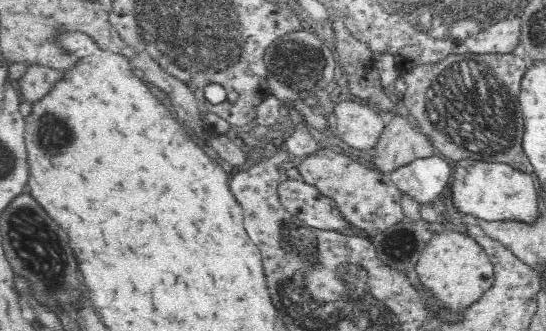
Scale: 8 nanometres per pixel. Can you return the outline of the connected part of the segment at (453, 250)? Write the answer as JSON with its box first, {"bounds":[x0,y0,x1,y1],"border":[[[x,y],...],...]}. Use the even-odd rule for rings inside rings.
{"bounds":[413,230,495,312],"border":[[[444,230],[433,233],[427,246],[421,251],[417,269],[413,271],[421,285],[429,293],[435,294],[437,300],[454,312],[461,311],[479,300],[495,283],[495,264],[490,255],[473,235],[464,231]]]}

